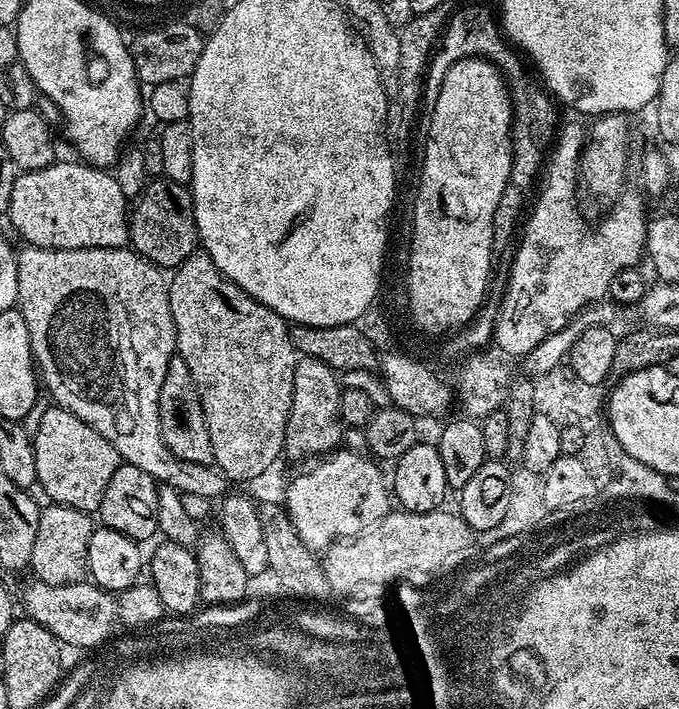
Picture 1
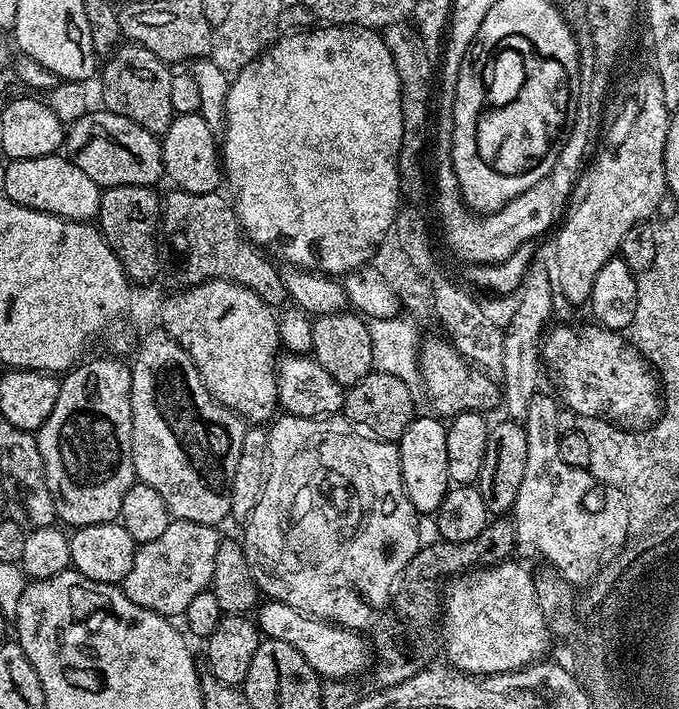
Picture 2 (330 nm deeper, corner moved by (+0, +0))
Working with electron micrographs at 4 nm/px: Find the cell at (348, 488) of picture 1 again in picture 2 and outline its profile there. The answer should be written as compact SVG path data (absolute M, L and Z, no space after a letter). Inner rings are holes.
M287 414L271 421L268 428L268 445L270 446L268 481L264 483L264 493L258 506L254 506L254 510L243 525L245 528L244 536L242 535L244 553L250 562L250 570L256 579L256 587L265 597L286 602L286 606L294 606L300 612L306 612L318 620L327 620L337 626L353 630L364 630L366 626L368 628L377 619L381 611L379 608L383 609L389 603L394 585L399 580L403 568L422 547L420 528L416 525L418 513L416 507L410 502L402 482L399 447L395 443L375 439L357 430L349 420L339 415L311 420Z

